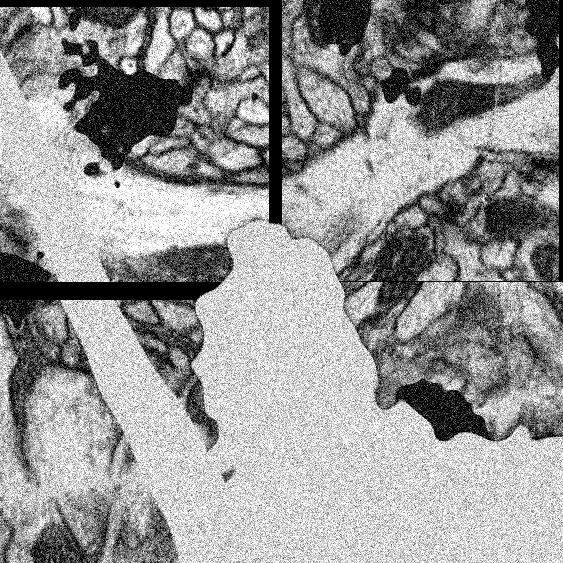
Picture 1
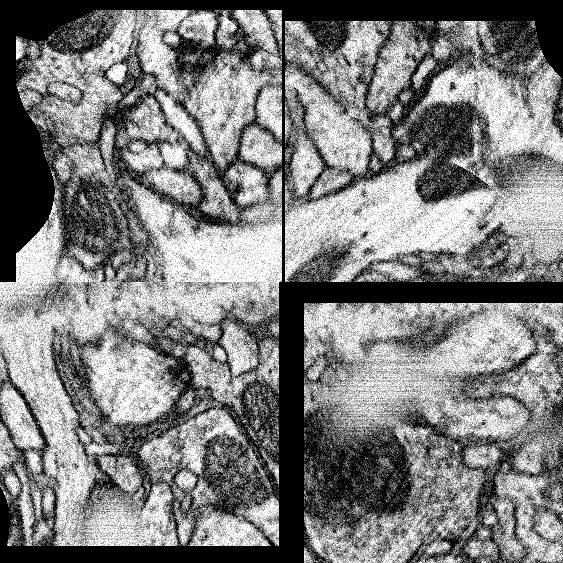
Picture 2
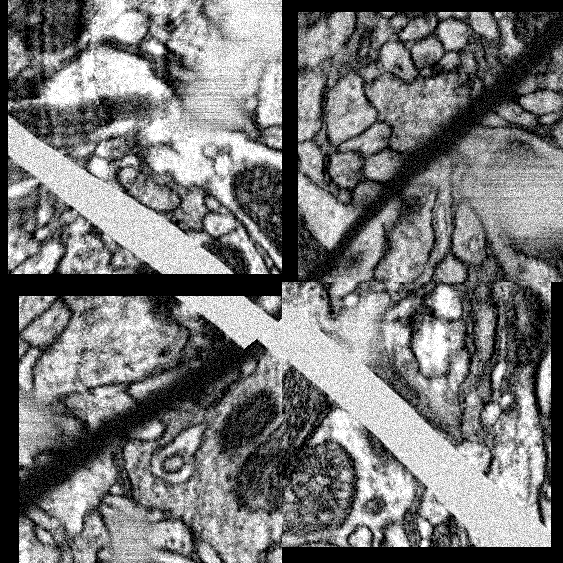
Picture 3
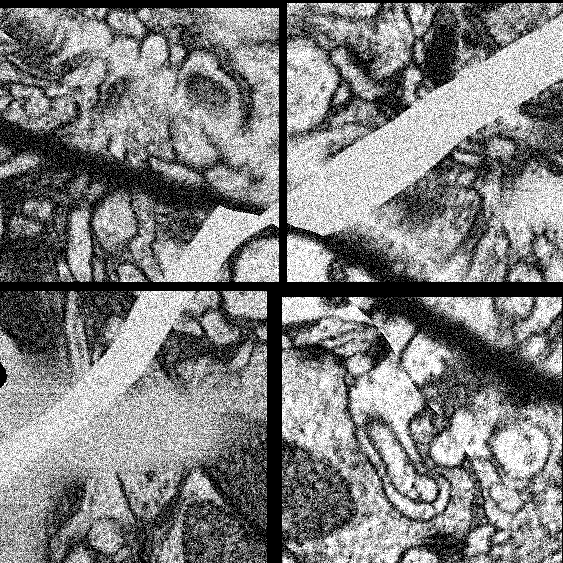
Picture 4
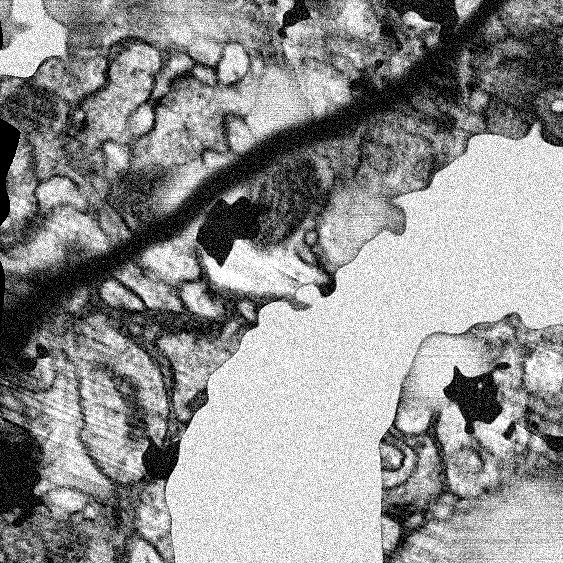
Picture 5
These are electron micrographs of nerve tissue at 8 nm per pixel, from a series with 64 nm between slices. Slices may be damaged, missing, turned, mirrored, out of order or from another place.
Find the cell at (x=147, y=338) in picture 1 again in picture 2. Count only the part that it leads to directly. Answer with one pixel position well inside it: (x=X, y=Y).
(x=177, y=350)

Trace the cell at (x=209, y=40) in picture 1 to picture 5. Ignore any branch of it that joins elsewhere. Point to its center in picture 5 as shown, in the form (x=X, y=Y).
(x=206, y=52)

